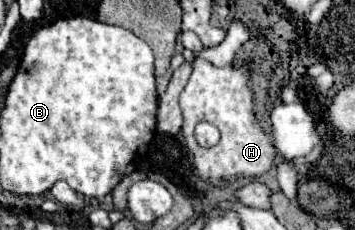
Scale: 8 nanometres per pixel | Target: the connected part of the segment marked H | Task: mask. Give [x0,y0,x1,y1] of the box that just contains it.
[181,57,275,185]

